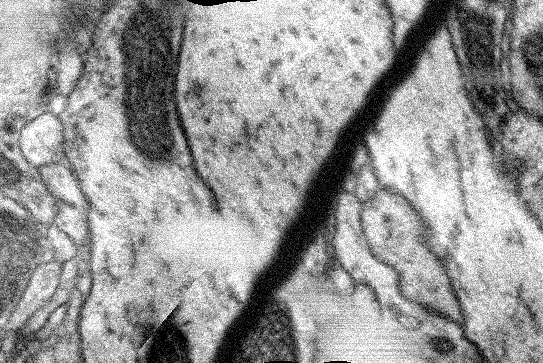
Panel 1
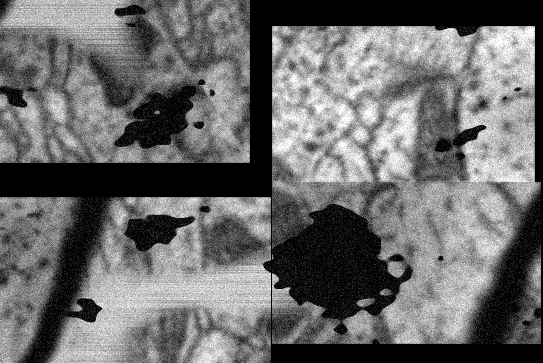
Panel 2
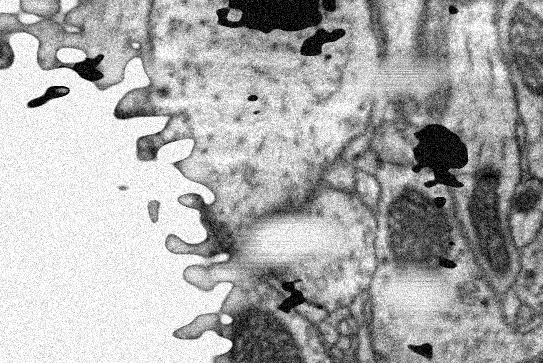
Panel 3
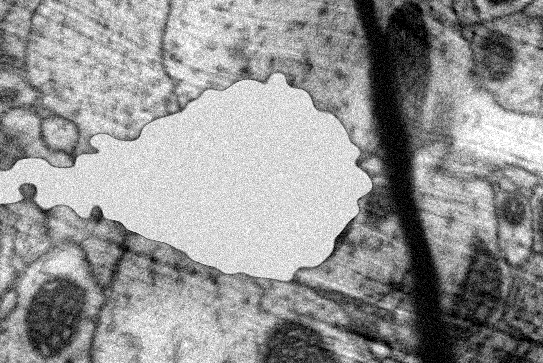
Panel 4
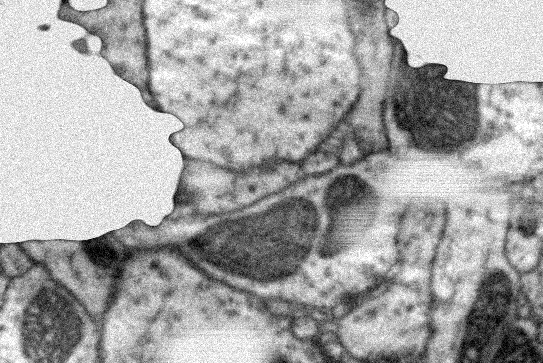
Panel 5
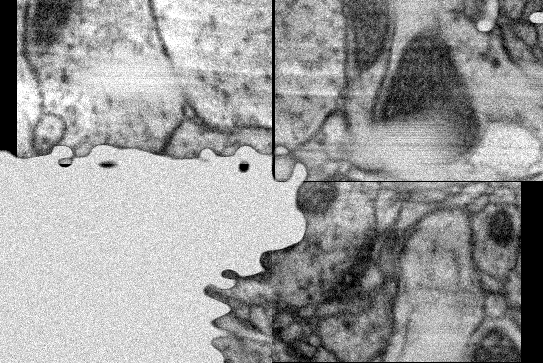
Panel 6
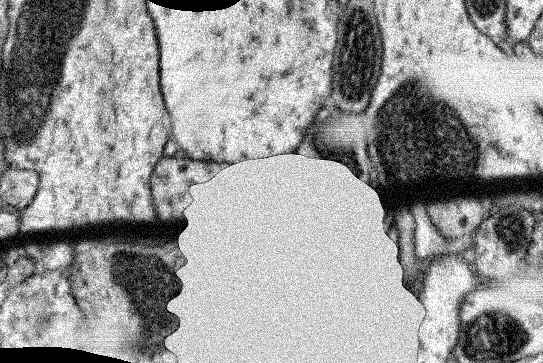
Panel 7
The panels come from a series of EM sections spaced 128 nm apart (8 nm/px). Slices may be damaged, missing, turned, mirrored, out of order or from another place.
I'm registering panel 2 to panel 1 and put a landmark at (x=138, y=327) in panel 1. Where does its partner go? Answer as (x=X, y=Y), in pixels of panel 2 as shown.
(x=446, y=315)

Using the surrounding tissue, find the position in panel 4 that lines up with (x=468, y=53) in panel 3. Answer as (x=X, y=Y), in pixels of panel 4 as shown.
(x=438, y=61)

